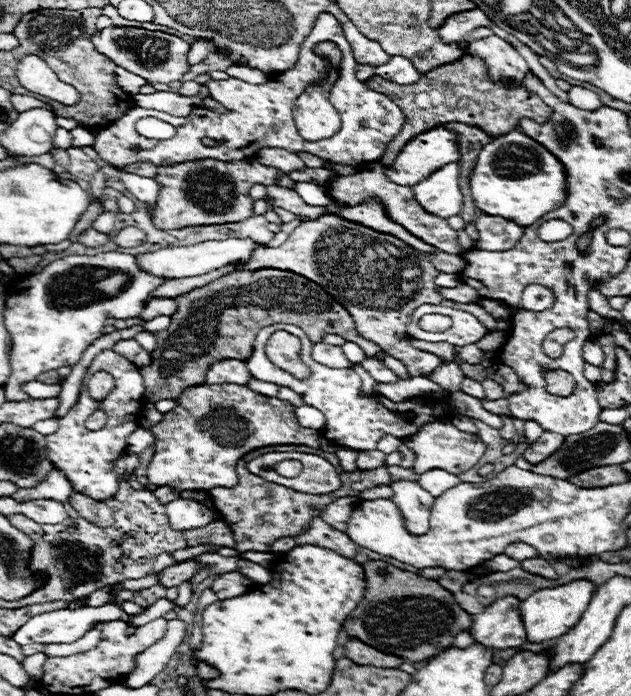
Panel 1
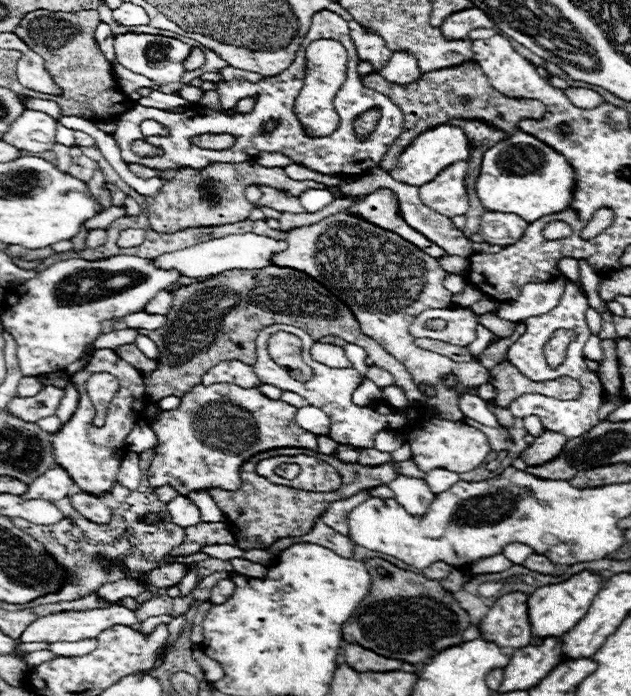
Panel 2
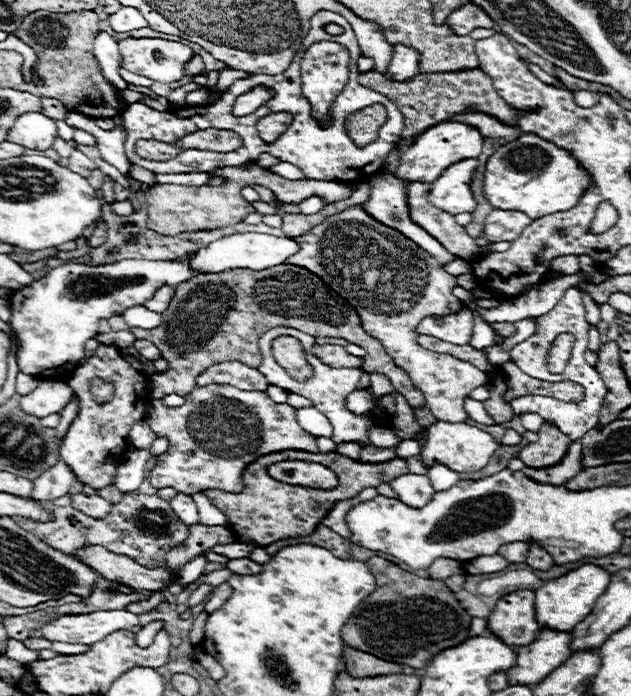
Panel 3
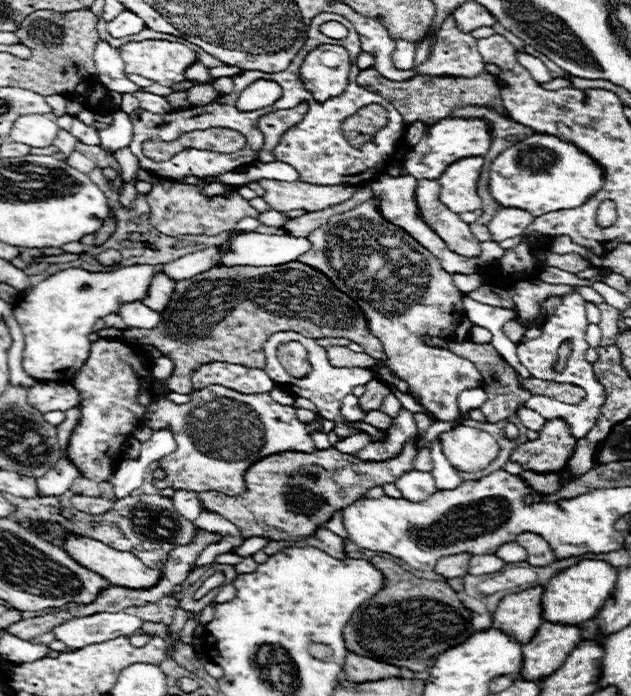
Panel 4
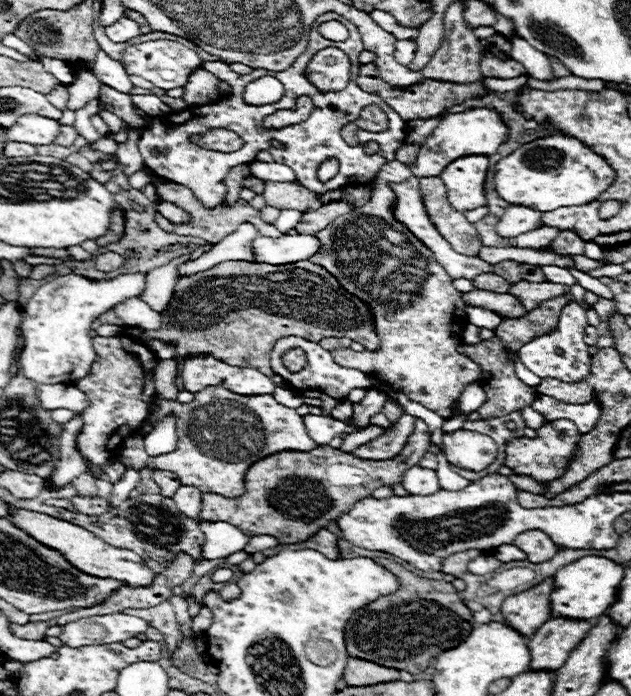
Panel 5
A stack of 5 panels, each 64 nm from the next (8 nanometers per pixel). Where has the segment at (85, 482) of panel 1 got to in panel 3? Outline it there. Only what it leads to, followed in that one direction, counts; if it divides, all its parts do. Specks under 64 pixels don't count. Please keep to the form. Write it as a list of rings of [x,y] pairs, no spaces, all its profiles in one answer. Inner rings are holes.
[[[100,344],[94,356],[88,358],[86,364],[76,368],[68,378],[68,384],[74,388],[78,396],[80,412],[70,430],[66,432],[64,440],[60,440],[60,458],[72,468],[72,472],[82,484],[88,484],[92,488],[104,488],[112,484],[122,458],[120,454],[126,448],[128,432],[134,424],[138,424],[144,418],[144,404],[138,404],[138,394],[134,388],[134,380],[138,374],[140,372],[124,360],[120,348]],[[94,378],[110,380],[114,384],[114,396],[110,402],[96,404],[96,400],[90,396],[90,382]]]

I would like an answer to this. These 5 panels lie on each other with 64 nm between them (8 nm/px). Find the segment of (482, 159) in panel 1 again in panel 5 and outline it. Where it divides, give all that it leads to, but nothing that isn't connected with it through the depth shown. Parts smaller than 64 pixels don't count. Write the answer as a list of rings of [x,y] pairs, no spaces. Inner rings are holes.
[[[554,134],[530,144],[522,144],[496,166],[496,190],[510,204],[522,204],[540,212],[560,206],[580,206],[598,200],[614,182],[614,168],[578,138]]]

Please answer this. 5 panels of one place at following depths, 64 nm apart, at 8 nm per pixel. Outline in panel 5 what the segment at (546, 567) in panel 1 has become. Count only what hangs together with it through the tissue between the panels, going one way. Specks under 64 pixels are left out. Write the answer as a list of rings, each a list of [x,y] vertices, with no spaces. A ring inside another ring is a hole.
[[[530,530],[530,532],[522,532],[514,542],[514,546],[518,546],[522,552],[526,552],[526,558],[534,564],[550,560],[556,552],[554,542],[550,540],[548,534],[540,532],[540,530]]]

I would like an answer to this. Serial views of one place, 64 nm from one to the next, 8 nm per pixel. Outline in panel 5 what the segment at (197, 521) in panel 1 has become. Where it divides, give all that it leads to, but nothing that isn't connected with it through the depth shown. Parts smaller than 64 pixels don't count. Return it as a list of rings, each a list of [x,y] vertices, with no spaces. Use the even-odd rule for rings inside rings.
[[[180,486],[174,494],[174,502],[184,516],[196,518],[202,510],[202,492],[194,486]]]

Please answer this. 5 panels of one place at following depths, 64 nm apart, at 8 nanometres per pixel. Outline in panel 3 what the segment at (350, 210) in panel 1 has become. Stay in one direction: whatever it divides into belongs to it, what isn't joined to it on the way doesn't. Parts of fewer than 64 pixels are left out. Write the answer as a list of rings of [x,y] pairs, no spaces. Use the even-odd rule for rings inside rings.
[[[381,174],[370,179],[371,194],[368,202],[364,202],[366,212],[370,212],[370,216],[374,216],[376,220],[382,220],[382,224],[390,224],[390,228],[398,228],[400,232],[404,232],[404,236],[410,236],[410,240],[414,240],[420,248],[426,248],[426,252],[430,252],[442,266],[456,260],[458,256],[450,254],[434,236],[430,236],[422,226],[414,224],[410,218],[410,208],[408,208],[408,198],[406,198],[406,188],[410,186],[408,180],[398,180],[394,174]]]

